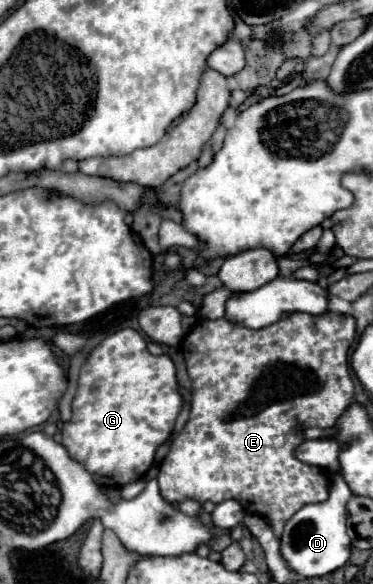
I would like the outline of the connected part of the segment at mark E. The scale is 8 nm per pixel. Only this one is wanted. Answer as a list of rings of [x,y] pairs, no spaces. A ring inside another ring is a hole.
[[[295,312],[295,314],[289,314],[289,316],[285,316],[285,318],[283,318],[283,320],[279,320],[279,322],[275,322],[275,324],[271,324],[271,326],[267,326],[267,328],[259,328],[259,330],[251,330],[251,328],[245,328],[245,326],[237,326],[237,324],[233,324],[233,322],[229,322],[229,320],[225,320],[225,318],[219,318],[219,320],[201,320],[201,322],[199,322],[199,324],[197,324],[197,326],[195,326],[195,328],[193,328],[193,330],[191,330],[191,332],[189,332],[189,334],[187,334],[187,338],[185,338],[185,350],[187,350],[187,356],[185,356],[185,362],[187,362],[187,374],[189,374],[189,378],[191,378],[191,414],[189,414],[189,420],[187,420],[187,424],[185,424],[185,426],[183,426],[183,430],[181,430],[181,432],[179,432],[179,434],[177,434],[177,436],[175,436],[175,438],[173,438],[173,442],[171,442],[171,448],[169,448],[169,454],[167,454],[167,456],[165,456],[165,458],[163,458],[163,462],[161,462],[161,466],[159,466],[159,476],[157,476],[157,480],[159,480],[159,490],[161,490],[161,496],[163,496],[163,498],[165,498],[165,500],[167,500],[167,502],[169,502],[169,504],[175,504],[175,502],[177,502],[177,504],[179,504],[179,502],[183,502],[183,500],[197,500],[197,502],[201,502],[201,504],[203,504],[203,502],[207,502],[207,500],[211,500],[211,502],[215,502],[215,504],[219,504],[219,502],[225,502],[225,500],[237,500],[237,502],[239,502],[239,504],[241,504],[241,506],[243,506],[243,510],[245,510],[245,512],[247,512],[247,514],[259,514],[259,516],[263,516],[263,518],[267,518],[267,522],[269,522],[269,526],[271,526],[271,528],[273,528],[273,534],[275,534],[275,536],[277,536],[277,538],[279,538],[279,536],[281,536],[281,530],[283,530],[283,526],[285,526],[285,522],[287,522],[287,520],[289,520],[289,518],[291,518],[291,516],[293,516],[293,514],[295,514],[295,512],[297,512],[297,510],[299,510],[299,508],[301,508],[301,506],[305,506],[305,504],[315,504],[315,502],[325,502],[325,500],[327,500],[327,498],[329,498],[329,480],[327,480],[327,476],[325,476],[325,474],[323,474],[323,470],[321,470],[321,468],[317,468],[317,466],[307,466],[307,464],[303,464],[303,462],[299,462],[299,460],[297,460],[297,458],[295,458],[295,456],[293,456],[293,450],[295,450],[295,448],[297,448],[297,446],[299,446],[299,444],[301,444],[301,440],[303,440],[303,438],[301,438],[301,434],[299,434],[299,430],[297,430],[297,428],[299,428],[299,426],[301,426],[301,424],[303,424],[303,426],[317,426],[317,428],[331,428],[331,426],[333,426],[333,424],[335,424],[335,420],[337,420],[337,418],[339,418],[339,416],[341,416],[341,414],[343,414],[343,410],[345,410],[345,408],[347,408],[347,406],[349,406],[349,404],[351,404],[351,402],[353,402],[353,382],[351,382],[351,376],[349,376],[349,366],[347,366],[347,352],[349,352],[349,346],[351,346],[351,342],[353,342],[353,338],[355,338],[355,320],[301,320],[301,314],[299,314],[299,312]],[[279,416],[289,416],[289,422],[281,422],[281,420],[279,420]]]

